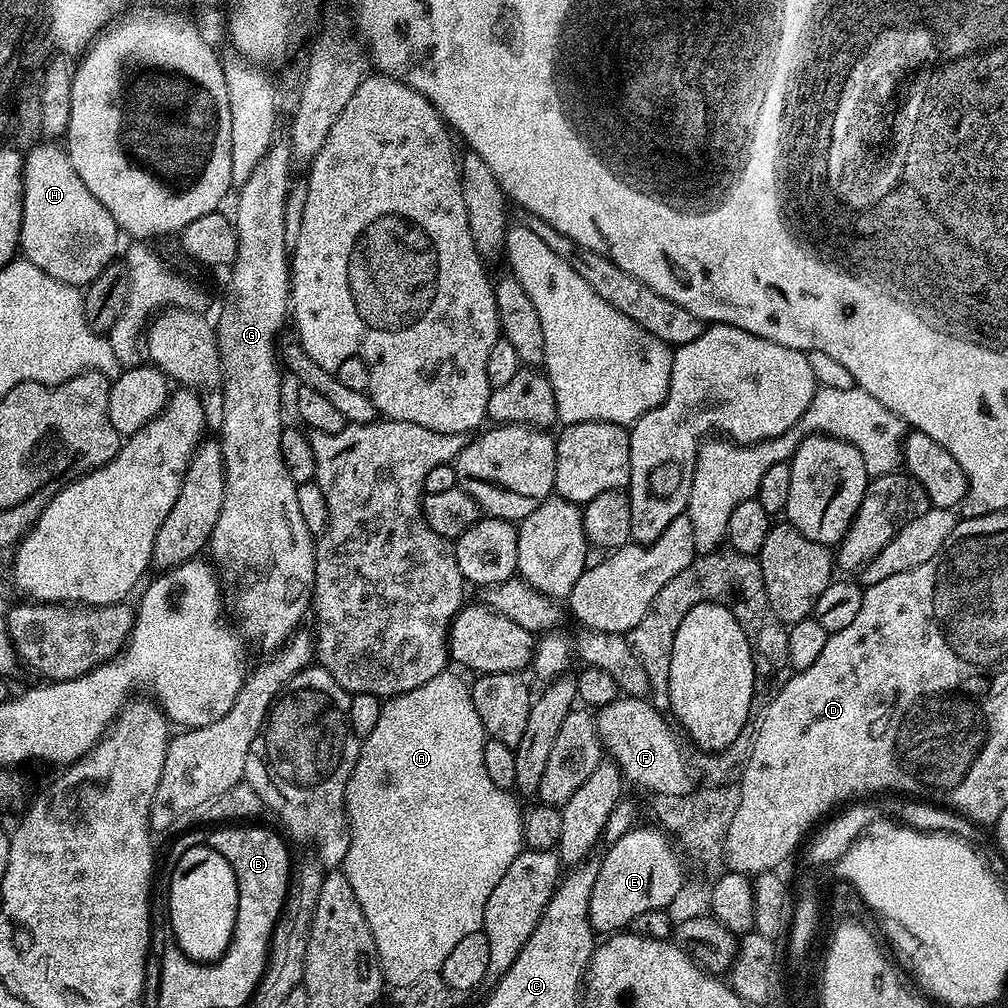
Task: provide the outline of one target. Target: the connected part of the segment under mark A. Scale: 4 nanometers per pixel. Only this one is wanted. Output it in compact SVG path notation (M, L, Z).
M445 670L434 674L430 682L422 682L422 686L404 692L400 696L385 699L381 703L378 723L374 725L374 730L370 730L368 736L363 737L357 764L350 774L344 802L345 808L348 809L348 852L344 855L342 870L350 886L354 886L354 898L358 898L358 906L362 906L362 914L366 914L370 934L374 934L380 972L384 975L385 981L391 987L393 984L398 990L404 990L421 978L422 974L439 972L450 950L454 950L454 946L458 946L462 938L483 929L486 902L490 899L494 886L498 886L502 874L506 874L506 866L510 866L510 862L514 862L514 858L525 847L522 808L520 812L519 806L516 805L517 797L507 788L494 786L494 782L490 782L490 774L486 774L485 739L482 718L478 718L478 710L474 710L469 681L455 676L452 670Z

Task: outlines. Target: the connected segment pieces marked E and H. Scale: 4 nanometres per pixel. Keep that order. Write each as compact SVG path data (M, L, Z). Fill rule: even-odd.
M637 826L618 838L618 842L611 844L607 849L608 853L603 853L598 879L590 890L588 913L593 933L619 933L627 929L638 914L667 909L674 898L685 891L681 853L676 853L671 843L673 841L659 827Z
M36 142L27 149L24 162L24 201L19 251L38 270L67 284L86 286L106 265L117 259L116 247L122 233L116 227L110 210L86 190L78 170L70 166L70 158L56 142Z

